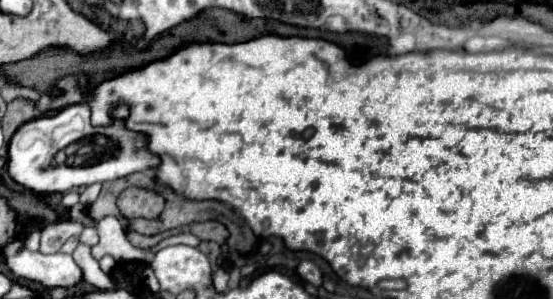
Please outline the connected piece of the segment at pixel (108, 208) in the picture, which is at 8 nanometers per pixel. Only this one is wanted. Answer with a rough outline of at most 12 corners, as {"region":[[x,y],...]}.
{"region":[[123,179],[105,181],[99,197],[87,209],[95,221],[115,215],[129,231],[129,221],[115,205]]}

